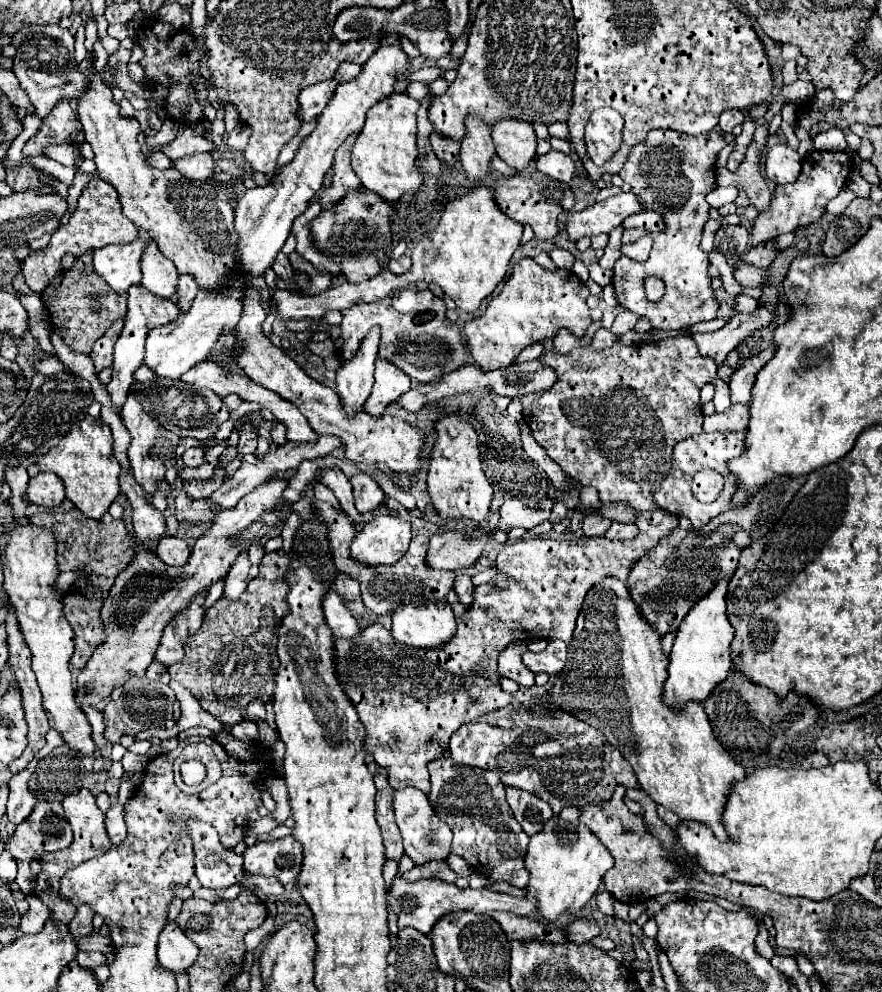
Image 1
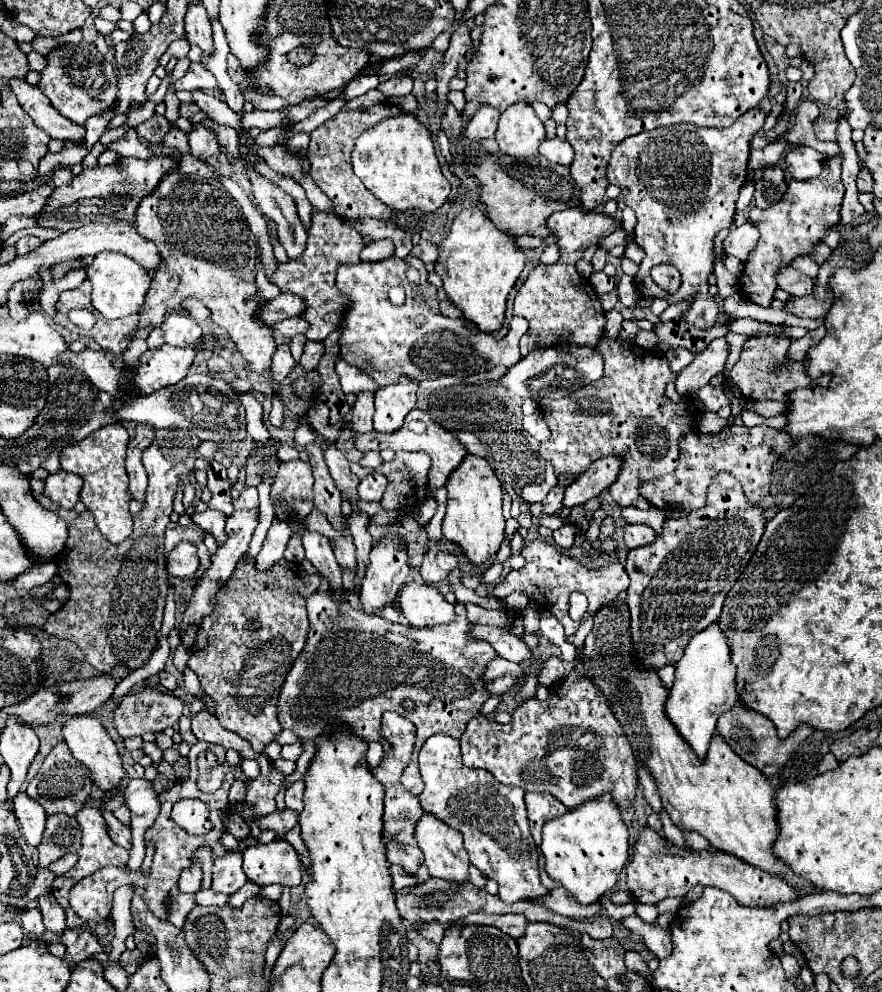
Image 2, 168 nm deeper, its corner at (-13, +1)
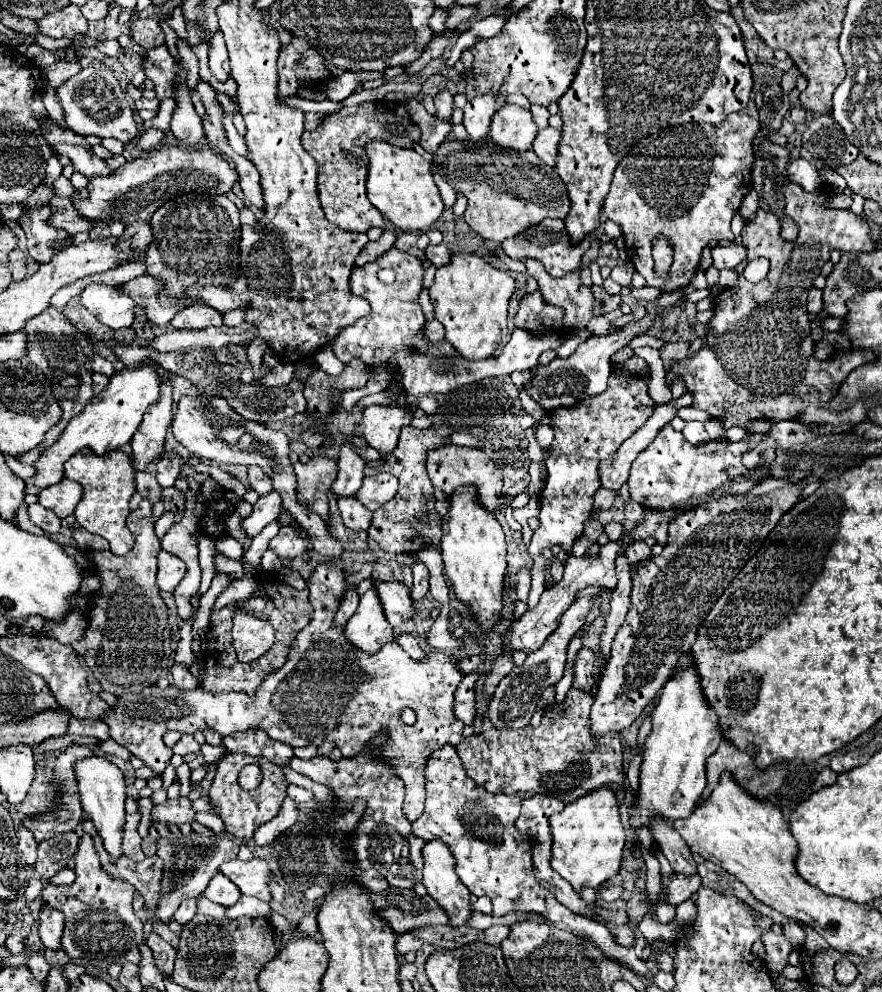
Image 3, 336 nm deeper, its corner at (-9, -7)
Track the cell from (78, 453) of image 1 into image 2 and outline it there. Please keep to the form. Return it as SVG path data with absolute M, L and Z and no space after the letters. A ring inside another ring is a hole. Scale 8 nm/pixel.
M113 423L93 431L85 441L67 447L61 453L61 467L65 471L77 473L85 481L81 491L81 503L93 513L99 531L109 539L109 543L123 543L123 539L127 539L133 533L133 517L129 513L131 493L127 487L125 473L127 443L127 429L121 423Z

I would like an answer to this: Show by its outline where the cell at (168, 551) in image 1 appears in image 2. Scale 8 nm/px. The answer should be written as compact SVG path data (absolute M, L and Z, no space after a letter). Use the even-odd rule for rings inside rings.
M183 541L167 555L167 573L171 577L191 577L199 569L197 547Z

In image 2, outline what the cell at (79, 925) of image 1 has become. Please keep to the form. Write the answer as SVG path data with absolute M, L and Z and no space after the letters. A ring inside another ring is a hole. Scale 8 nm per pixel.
M79 927L79 929L65 929L63 935L63 945L67 947L67 953L63 957L63 961L73 969L77 967L81 961L89 959L93 953L103 951L99 941L95 939L95 935L91 935L89 927Z

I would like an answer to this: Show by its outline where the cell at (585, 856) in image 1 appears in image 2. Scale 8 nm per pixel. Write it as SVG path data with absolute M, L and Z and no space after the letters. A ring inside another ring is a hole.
M603 793L599 799L589 799L561 817L547 821L543 827L541 849L551 879L559 881L581 905L589 905L599 901L617 883L629 857L629 831L611 795Z

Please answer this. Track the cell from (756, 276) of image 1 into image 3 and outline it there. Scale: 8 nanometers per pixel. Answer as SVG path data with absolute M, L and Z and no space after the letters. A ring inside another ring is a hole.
M811 287L811 289L809 289L809 297L807 297L807 311L809 311L809 313L819 313L821 307L823 307L821 289Z

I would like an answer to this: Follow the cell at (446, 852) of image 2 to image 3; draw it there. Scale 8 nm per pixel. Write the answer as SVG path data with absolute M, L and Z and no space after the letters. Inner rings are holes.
M427 841L423 847L423 885L427 893L445 907L449 925L467 925L471 917L471 891L455 873L455 855L443 841Z

